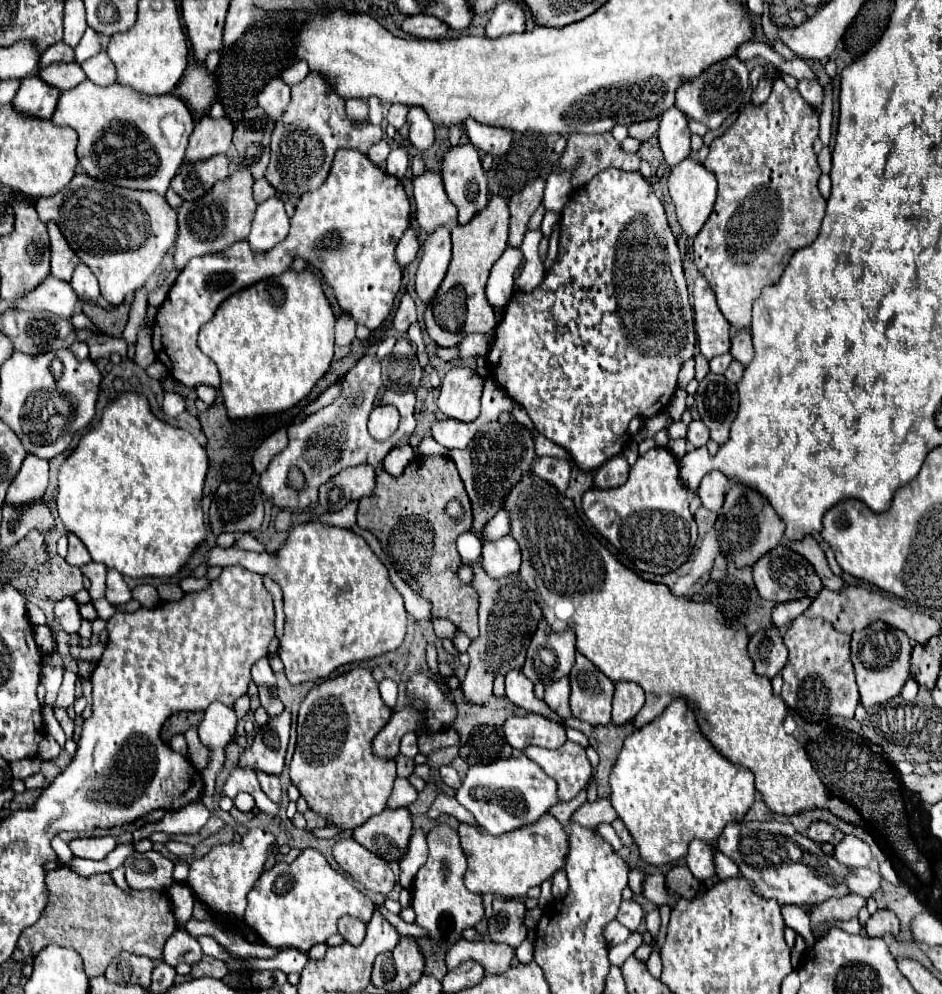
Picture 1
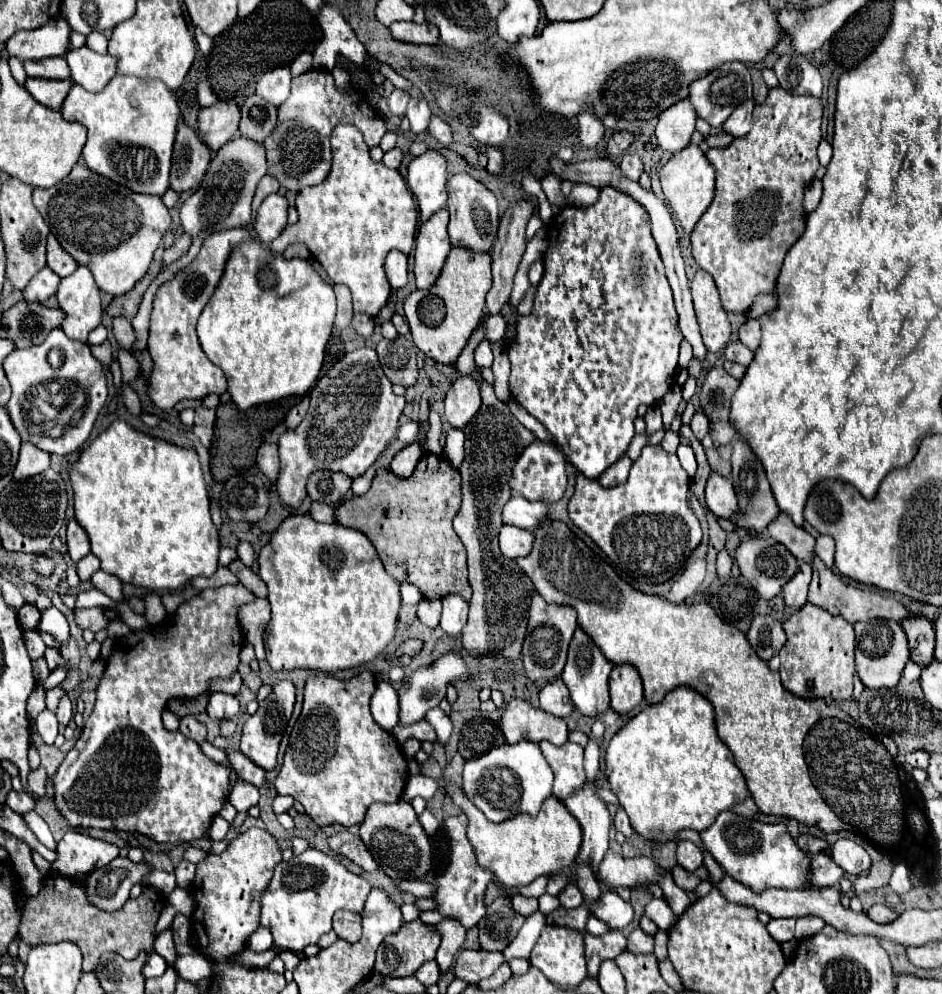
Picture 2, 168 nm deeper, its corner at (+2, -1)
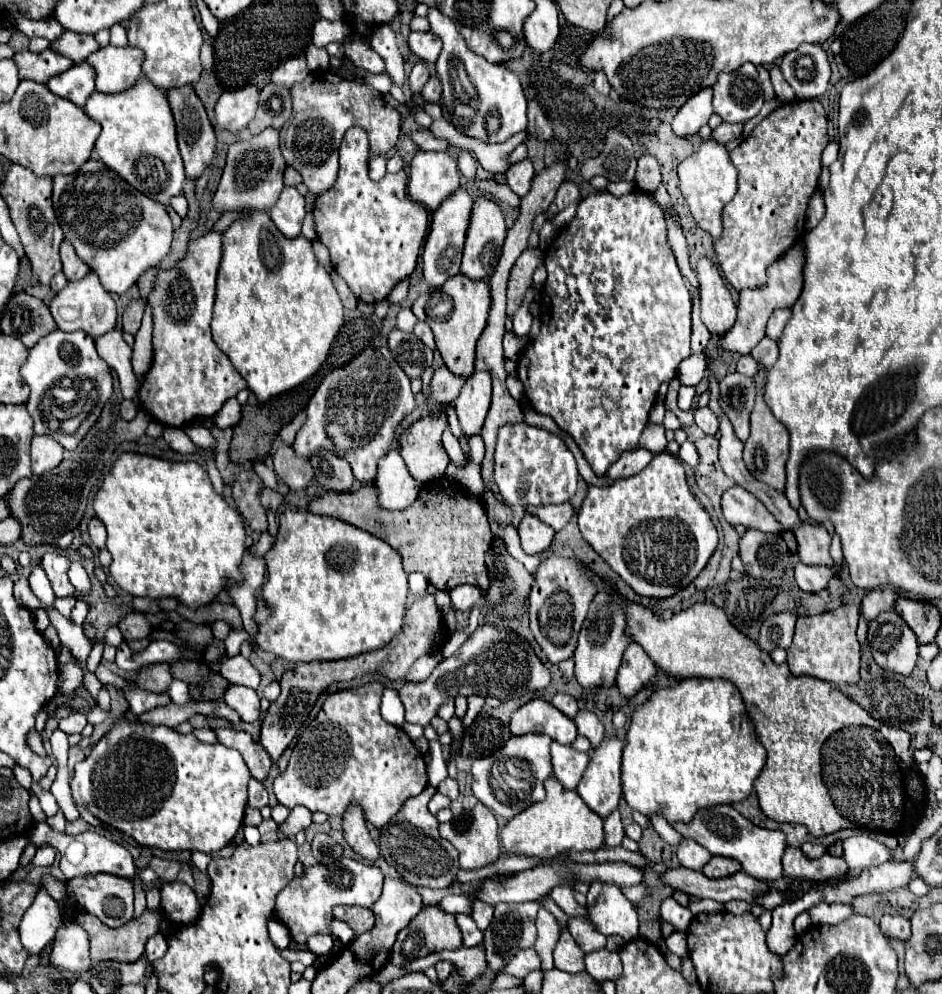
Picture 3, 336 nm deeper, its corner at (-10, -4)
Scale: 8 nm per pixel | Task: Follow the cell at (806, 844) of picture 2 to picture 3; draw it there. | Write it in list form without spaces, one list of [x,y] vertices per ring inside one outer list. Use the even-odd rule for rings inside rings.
[[[805,842],[801,844],[801,850],[807,858],[821,858],[825,854],[825,848],[821,844],[815,844],[815,842]]]

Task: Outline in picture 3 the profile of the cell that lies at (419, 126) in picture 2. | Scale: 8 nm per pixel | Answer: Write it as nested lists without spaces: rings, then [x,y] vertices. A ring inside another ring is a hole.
[[[431,76],[429,80],[427,80],[427,84],[423,86],[423,98],[425,98],[425,102],[431,102],[431,104],[437,104],[439,100],[441,100],[441,82],[439,82],[439,78],[437,76]]]

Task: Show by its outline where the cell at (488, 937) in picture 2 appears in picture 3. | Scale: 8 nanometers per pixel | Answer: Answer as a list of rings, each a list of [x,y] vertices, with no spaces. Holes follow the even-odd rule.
[[[523,902],[523,904],[497,904],[495,906],[495,916],[491,920],[491,924],[485,930],[485,956],[487,956],[487,964],[493,970],[493,974],[499,974],[503,970],[503,966],[507,966],[507,962],[525,948],[531,948],[535,944],[535,936],[537,936],[537,928],[535,928],[535,916],[537,910],[541,908],[541,902]]]

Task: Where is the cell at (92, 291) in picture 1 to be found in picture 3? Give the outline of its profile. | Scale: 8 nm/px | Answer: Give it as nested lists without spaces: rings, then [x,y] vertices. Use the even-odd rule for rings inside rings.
[[[89,272],[87,278],[83,278],[83,280],[67,282],[67,286],[59,294],[55,294],[55,298],[51,300],[49,310],[51,310],[53,320],[59,330],[65,330],[65,332],[83,330],[93,338],[99,338],[101,334],[113,330],[115,322],[117,322],[115,302],[111,298],[111,294],[101,286],[95,272]]]

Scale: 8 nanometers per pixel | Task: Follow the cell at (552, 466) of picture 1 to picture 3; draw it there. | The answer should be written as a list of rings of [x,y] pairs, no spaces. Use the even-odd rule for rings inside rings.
[[[503,424],[497,434],[493,454],[493,482],[501,500],[509,506],[545,506],[561,504],[573,498],[577,490],[577,464],[573,452],[561,436],[547,432],[539,426]]]

